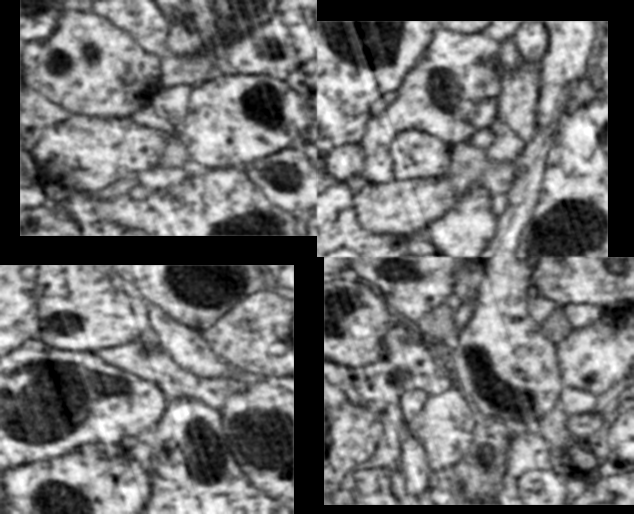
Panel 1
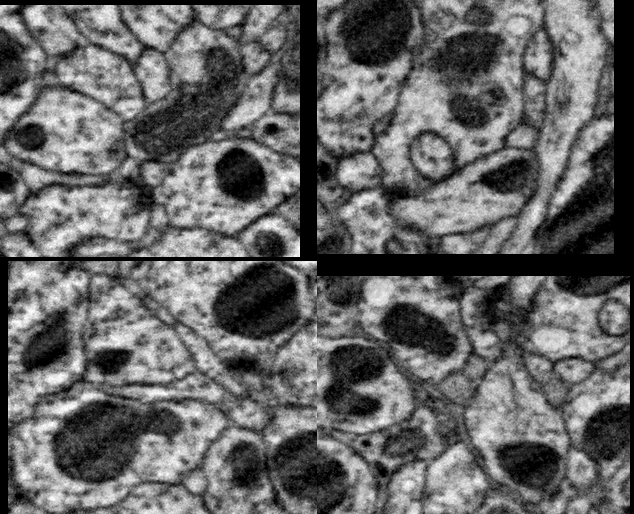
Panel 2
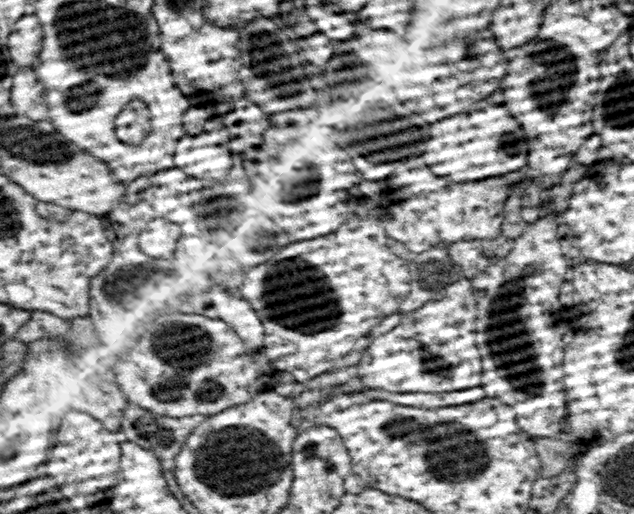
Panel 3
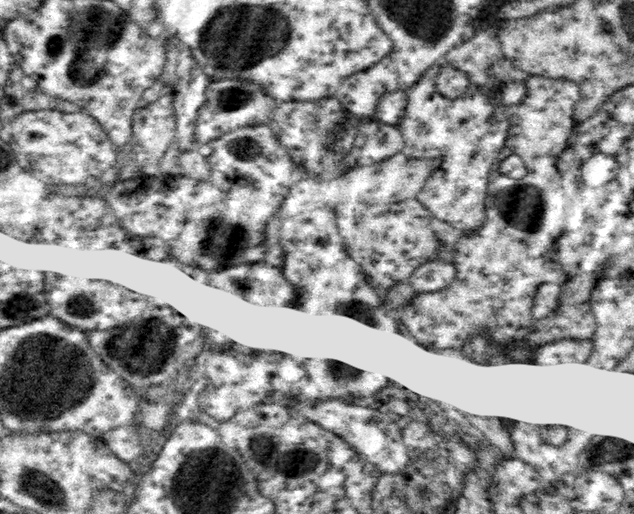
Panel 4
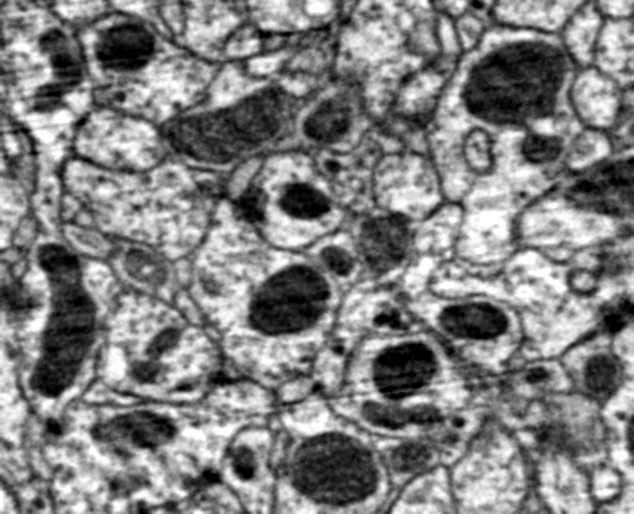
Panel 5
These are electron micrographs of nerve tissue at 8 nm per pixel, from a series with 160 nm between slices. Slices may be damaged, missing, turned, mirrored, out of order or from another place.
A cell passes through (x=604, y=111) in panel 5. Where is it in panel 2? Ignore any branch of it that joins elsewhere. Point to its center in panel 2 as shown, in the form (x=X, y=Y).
(x=539, y=55)

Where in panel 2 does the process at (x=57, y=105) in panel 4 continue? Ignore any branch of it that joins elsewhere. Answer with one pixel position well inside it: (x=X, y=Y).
(x=5, y=190)

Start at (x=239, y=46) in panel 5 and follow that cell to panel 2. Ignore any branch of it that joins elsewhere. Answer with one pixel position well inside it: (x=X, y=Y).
(x=156, y=14)

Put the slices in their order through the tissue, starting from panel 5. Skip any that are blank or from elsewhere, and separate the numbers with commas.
5, 3, 2, 1, 4

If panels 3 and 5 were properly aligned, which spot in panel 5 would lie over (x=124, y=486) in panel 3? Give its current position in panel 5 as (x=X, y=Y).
(x=444, y=506)

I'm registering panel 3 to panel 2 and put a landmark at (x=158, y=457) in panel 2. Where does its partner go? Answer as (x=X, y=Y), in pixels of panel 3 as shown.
(x=398, y=462)

